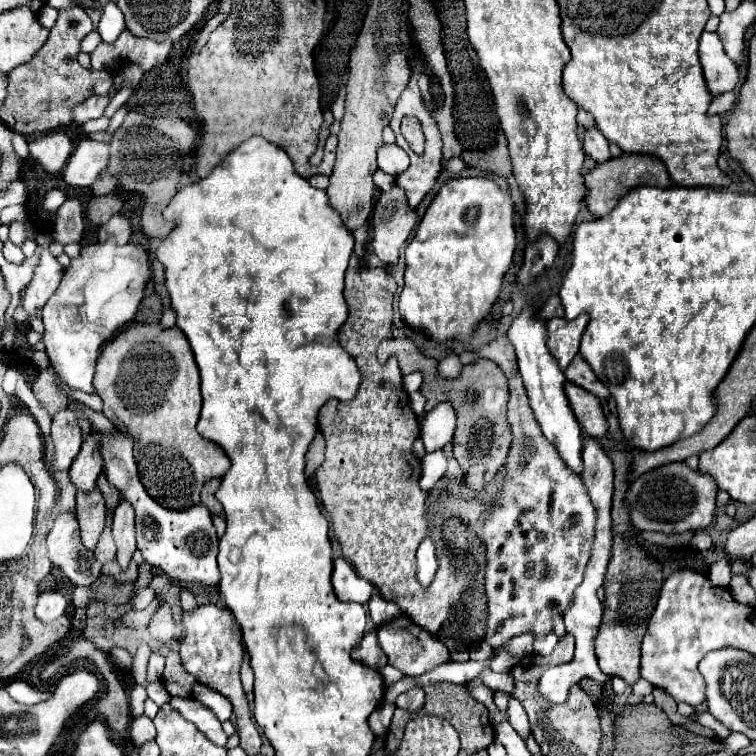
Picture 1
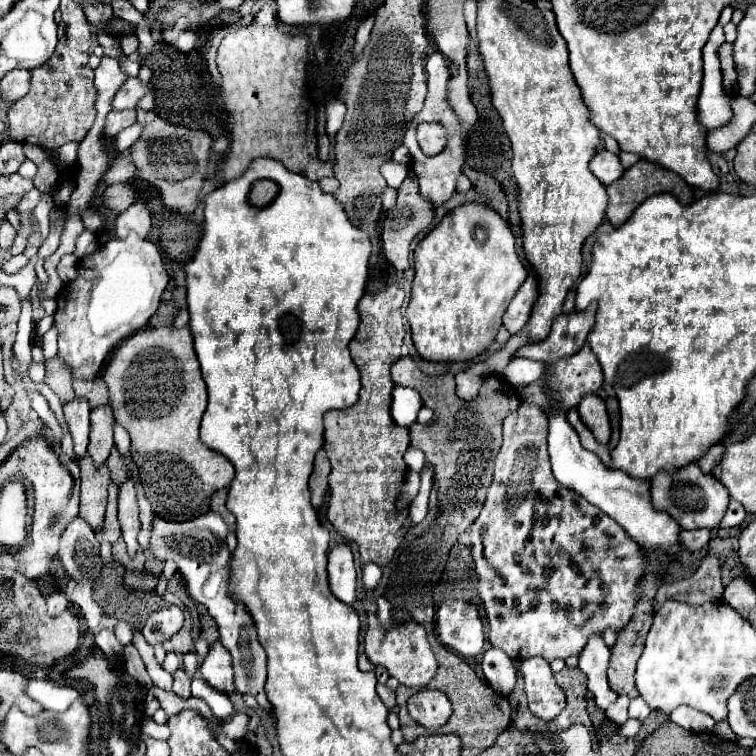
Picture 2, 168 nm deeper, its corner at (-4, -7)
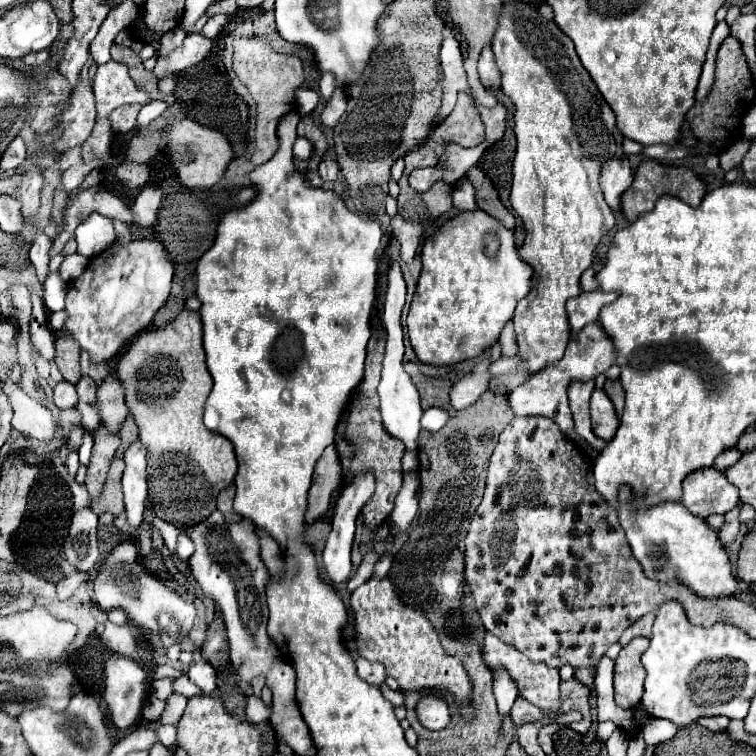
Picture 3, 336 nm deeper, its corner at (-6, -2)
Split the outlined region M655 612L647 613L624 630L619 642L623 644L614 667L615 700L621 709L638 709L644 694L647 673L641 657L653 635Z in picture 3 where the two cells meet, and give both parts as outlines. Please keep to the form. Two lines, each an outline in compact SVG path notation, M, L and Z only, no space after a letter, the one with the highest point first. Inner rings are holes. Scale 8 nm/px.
M655 612L647 613L644 617L635 621L630 627L624 630L624 633L620 636L619 642L623 644L623 646L628 645L632 639L635 639L639 636L645 636L645 638L650 639L651 635L653 635L653 621L655 618Z
M639 636L622 647L614 667L615 700L621 709L638 709L644 694L647 673L641 657L649 646L649 639Z

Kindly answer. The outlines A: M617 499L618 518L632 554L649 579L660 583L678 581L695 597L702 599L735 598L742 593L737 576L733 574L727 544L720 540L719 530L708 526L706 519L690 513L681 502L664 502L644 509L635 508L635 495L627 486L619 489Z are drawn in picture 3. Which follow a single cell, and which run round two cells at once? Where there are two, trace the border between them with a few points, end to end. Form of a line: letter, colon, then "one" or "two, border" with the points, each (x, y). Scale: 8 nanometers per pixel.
A: one

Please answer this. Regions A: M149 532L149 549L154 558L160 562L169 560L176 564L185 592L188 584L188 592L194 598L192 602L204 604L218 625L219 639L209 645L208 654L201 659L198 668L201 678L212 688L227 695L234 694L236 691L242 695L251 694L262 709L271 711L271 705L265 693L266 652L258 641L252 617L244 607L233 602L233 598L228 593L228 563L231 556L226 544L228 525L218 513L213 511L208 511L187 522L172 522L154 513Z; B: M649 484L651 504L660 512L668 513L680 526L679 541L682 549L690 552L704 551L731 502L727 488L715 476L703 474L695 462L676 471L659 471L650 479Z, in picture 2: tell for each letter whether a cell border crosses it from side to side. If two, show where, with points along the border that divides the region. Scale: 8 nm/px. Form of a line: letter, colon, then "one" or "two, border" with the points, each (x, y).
A: two, border (219, 639), (231, 655), (233, 685), (236, 690)
B: two, border (681, 529), (708, 528), (712, 532)

